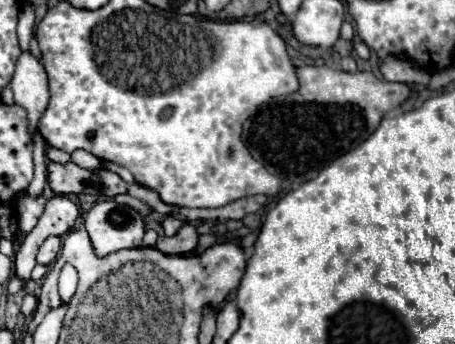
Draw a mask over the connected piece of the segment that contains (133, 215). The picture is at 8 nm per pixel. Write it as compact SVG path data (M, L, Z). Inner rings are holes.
M115 200L97 202L85 214L85 228L99 256L111 254L121 248L137 248L143 244L145 220L131 208Z

